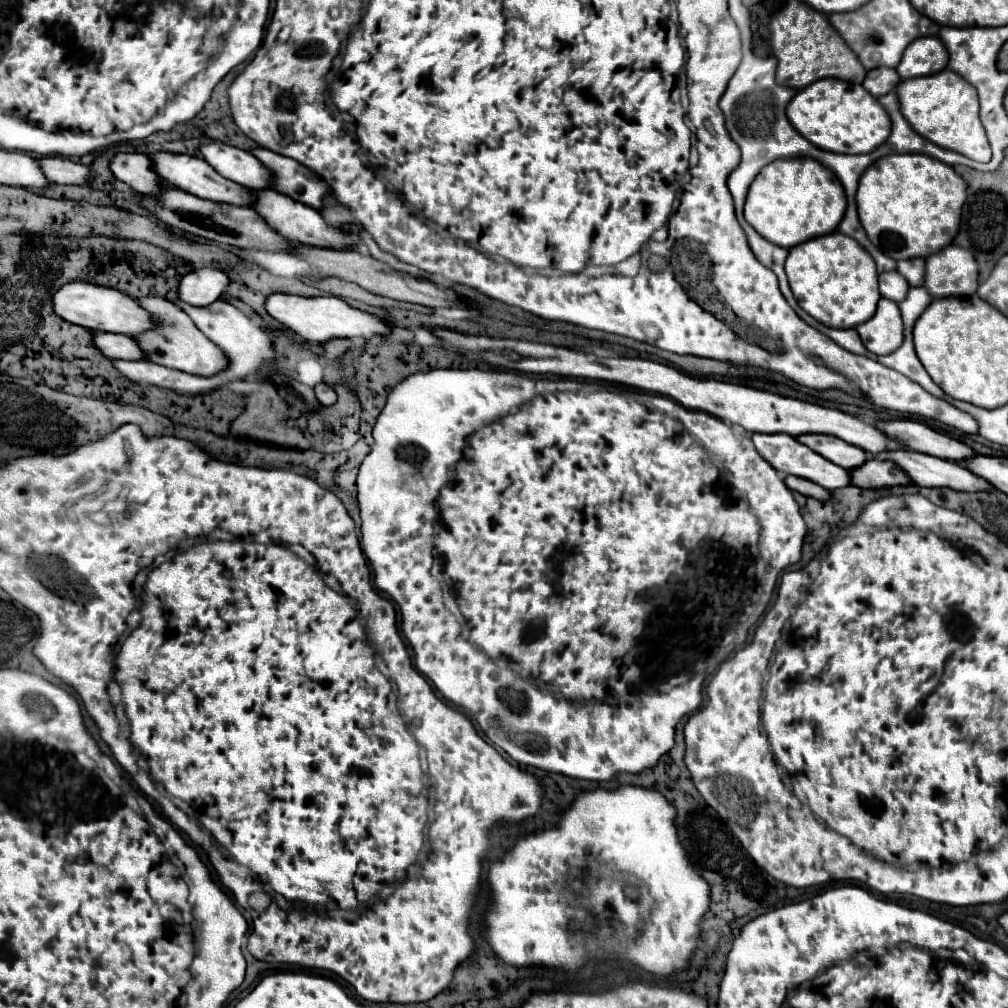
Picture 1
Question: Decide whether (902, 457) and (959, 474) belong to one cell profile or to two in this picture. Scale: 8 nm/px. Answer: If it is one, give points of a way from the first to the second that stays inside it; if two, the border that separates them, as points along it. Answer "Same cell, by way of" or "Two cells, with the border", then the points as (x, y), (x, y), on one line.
Same cell, by way of (920, 459)

